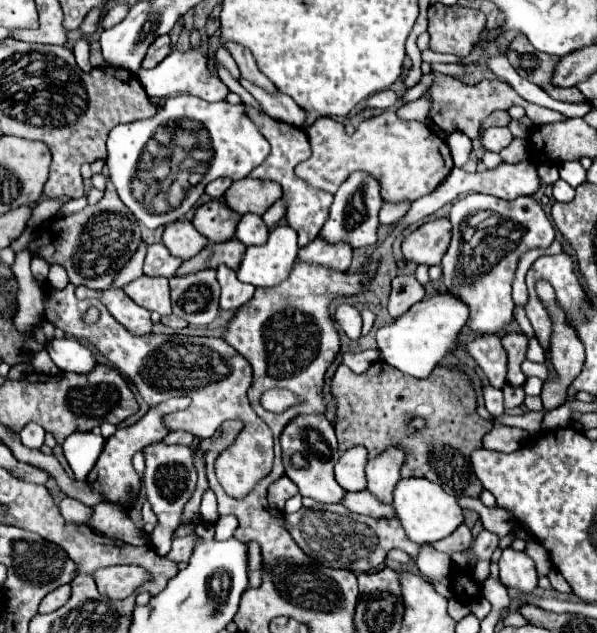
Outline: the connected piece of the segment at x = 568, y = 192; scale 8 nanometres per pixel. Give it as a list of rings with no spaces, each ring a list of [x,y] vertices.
[[[557,180],[553,184],[553,198],[557,202],[569,202],[569,200],[573,200],[573,196],[575,196],[575,190],[565,180]]]

